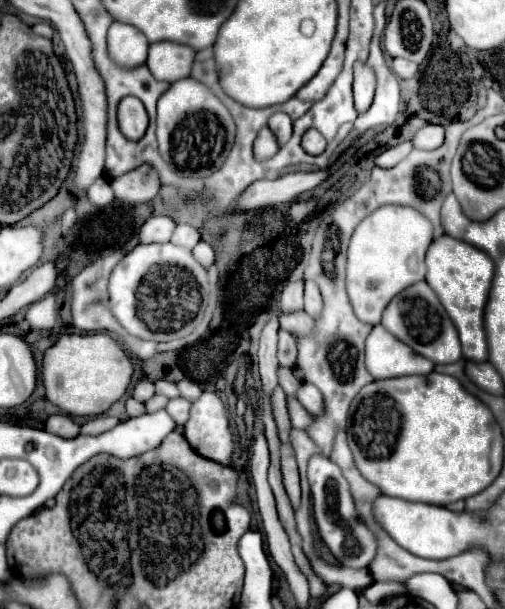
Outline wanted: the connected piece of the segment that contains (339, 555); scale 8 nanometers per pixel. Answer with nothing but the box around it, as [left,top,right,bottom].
[308,455,376,569]

